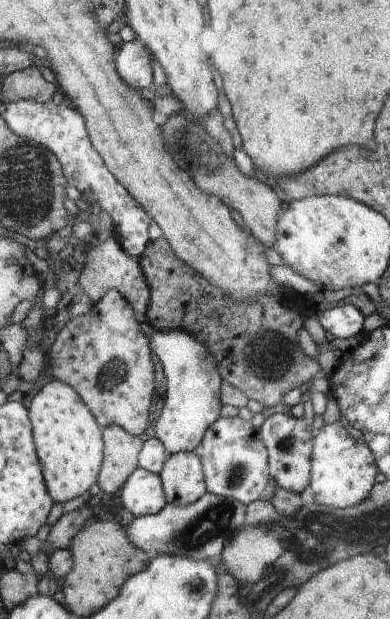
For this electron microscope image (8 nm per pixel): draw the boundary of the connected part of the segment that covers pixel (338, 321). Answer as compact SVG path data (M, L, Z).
M338 303L327 305L323 313L316 314L320 325L330 337L351 338L363 335L362 325L365 317L355 305Z

